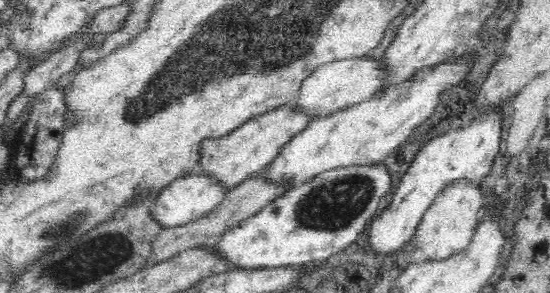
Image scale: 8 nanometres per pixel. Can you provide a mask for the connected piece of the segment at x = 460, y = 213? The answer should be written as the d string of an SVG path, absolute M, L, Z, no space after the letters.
M461 180L440 191L431 207L428 207L420 223L416 226L412 243L417 247L416 259L444 261L466 249L475 234L477 214L481 209L482 192L479 183Z

